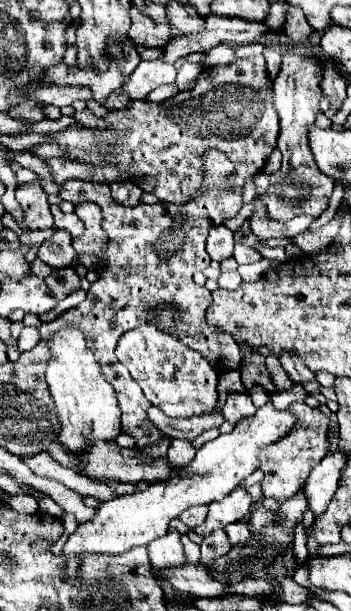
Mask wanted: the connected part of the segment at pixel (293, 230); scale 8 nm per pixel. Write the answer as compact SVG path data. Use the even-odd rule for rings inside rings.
M255 199L253 205L255 205L255 209L253 209L251 217L249 217L249 231L259 239L295 237L297 233L307 229L311 225L311 221L313 221L309 217L295 217L295 219L289 219L289 221L279 221L279 219L273 219L265 211L265 205L259 199Z

